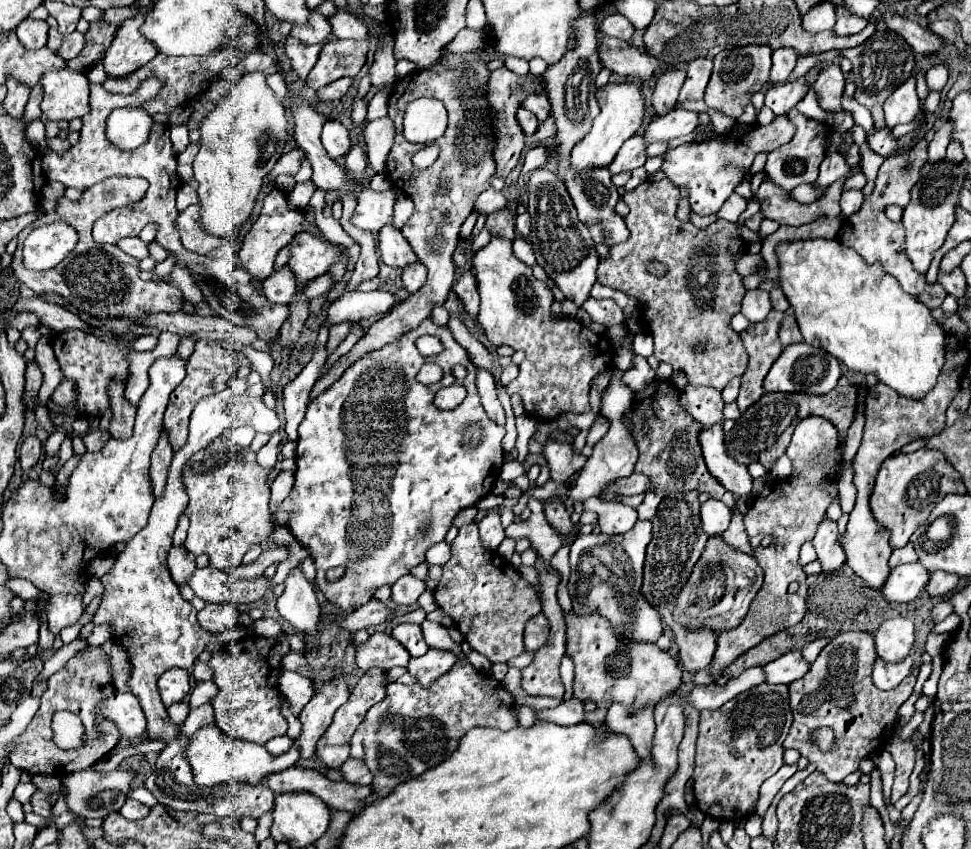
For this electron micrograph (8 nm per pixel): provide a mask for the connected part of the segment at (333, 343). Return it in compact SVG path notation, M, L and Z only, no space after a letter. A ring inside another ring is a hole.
M360 320L358 322L340 322L330 328L330 338L328 338L328 346L326 346L328 354L332 354L338 348L338 344L350 334L352 326L356 326L356 324L360 324Z

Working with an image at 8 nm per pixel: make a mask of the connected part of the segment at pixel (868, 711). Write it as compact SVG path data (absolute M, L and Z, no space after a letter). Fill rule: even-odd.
M844 632L844 634L838 634L836 638L830 640L830 644L820 652L820 656L816 658L816 662L812 664L812 668L806 676L802 676L800 680L794 680L790 684L790 708L794 714L794 724L792 724L790 734L784 742L784 748L796 748L810 762L818 764L818 770L832 782L842 782L844 776L858 770L860 758L868 758L874 750L884 746L884 742L892 734L892 726L896 724L898 708L904 704L904 700L908 700L908 696L914 690L916 676L904 678L904 684L898 684L898 688L894 688L892 692L878 690L872 682L874 660L876 660L876 650L874 650L872 634L868 634L868 632ZM808 726L830 726L834 730L836 748L828 754L824 754L820 750L808 752L808 746L810 746Z

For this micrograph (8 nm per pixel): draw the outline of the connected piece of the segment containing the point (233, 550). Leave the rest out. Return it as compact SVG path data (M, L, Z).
M226 438L214 440L206 450L200 450L198 454L194 454L184 468L184 484L190 496L190 504L186 508L186 514L190 516L190 528L184 544L196 556L208 554L210 566L214 568L226 570L228 566L240 566L242 556L248 552L248 548L252 544L262 544L272 530L270 510L268 510L270 488L266 486L268 470L262 470L262 474L258 476L254 474L254 468L256 468L256 458L240 456L240 450L236 448L236 444L230 444L230 440Z

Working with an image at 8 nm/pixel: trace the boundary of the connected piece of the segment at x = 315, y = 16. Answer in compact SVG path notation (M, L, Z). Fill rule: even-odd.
M316 10L310 12L310 22L306 26L292 26L290 32L294 38L300 38L304 44L322 44L324 40L328 40L332 36L332 28L330 22L318 14Z

